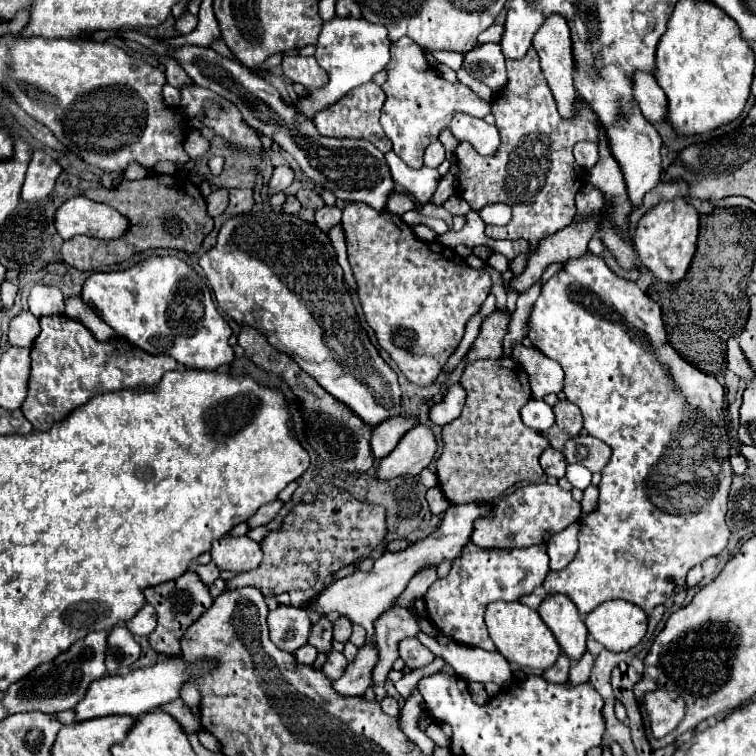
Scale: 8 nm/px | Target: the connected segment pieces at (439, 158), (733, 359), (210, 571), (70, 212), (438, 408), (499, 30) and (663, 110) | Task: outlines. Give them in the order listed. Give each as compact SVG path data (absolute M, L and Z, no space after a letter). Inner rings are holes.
M440 141L428 145L428 149L424 153L424 165L426 167L438 167L444 159L446 159L446 155L444 155L444 147Z
M728 339L726 343L726 363L728 363L728 369L734 371L740 379L750 381L754 377L754 371L748 367L748 361L744 359L744 353L738 347L736 339Z
M210 561L208 565L198 565L196 567L196 573L200 575L200 579L206 583L206 585L212 585L218 577L220 577L220 569Z
M72 197L56 211L56 231L66 241L74 235L88 235L96 239L118 239L128 231L126 215L120 215L106 203L88 197Z
M454 383L444 395L444 399L430 409L430 419L438 425L446 425L460 417L464 403L466 403L466 391L460 383Z
M494 23L478 39L480 39L480 43L500 43L502 33L504 33L504 23Z
M636 73L632 77L632 89L636 103L640 105L644 117L652 123L664 121L668 113L668 97L656 83L654 75L650 73Z

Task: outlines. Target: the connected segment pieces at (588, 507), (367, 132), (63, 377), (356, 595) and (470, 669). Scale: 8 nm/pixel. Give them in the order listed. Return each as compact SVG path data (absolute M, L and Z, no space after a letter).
M590 485L590 487L584 489L584 499L580 501L580 505L582 505L582 515L592 513L592 511L596 509L596 503L598 503L598 489L596 489L594 485Z
M364 83L356 89L352 89L348 95L344 95L338 103L330 105L328 109L320 111L314 117L314 125L324 137L338 137L338 139L366 139L374 143L382 153L392 151L390 139L384 135L378 119L380 119L380 109L384 105L384 91L376 83Z
M64 315L42 317L40 327L42 331L32 345L28 395L20 407L34 431L48 431L56 421L62 421L70 411L84 405L94 395L130 387L154 387L166 371L178 369L176 359L168 355L150 355L120 337L100 343L80 321Z
M476 503L450 505L448 511L444 513L440 527L434 533L430 533L426 539L416 541L414 545L410 545L408 549L404 549L400 553L390 553L390 551L382 553L370 571L354 571L352 575L348 575L344 579L336 579L334 583L324 587L316 597L308 599L302 609L314 611L318 615L334 615L334 613L346 615L352 623L362 625L368 633L368 639L372 641L376 617L382 615L390 605L396 603L396 599L402 595L402 591L406 589L412 575L426 565L440 565L446 559L454 561L456 557L460 557L462 547L470 541L470 535L474 529L474 519L484 517L488 513L492 513L492 505L488 505L488 507L480 507Z
M418 633L416 639L426 645L434 655L440 655L446 659L448 665L454 667L456 675L460 675L466 681L480 681L480 683L498 683L502 687L512 685L512 671L506 659L498 651L484 651L484 649L472 649L464 647L460 643L448 643L440 645L436 639L428 637L426 633Z

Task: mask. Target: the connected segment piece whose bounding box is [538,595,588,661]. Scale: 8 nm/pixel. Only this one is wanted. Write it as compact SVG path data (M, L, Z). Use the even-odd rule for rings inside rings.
M548 595L538 607L542 621L554 633L562 653L578 661L586 653L586 627L566 595Z

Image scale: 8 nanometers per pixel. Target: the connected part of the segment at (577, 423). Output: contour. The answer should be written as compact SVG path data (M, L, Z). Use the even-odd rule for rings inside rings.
M560 399L554 407L554 415L556 415L556 425L566 431L568 435L578 435L582 429L582 415L580 409L570 403L568 399Z

